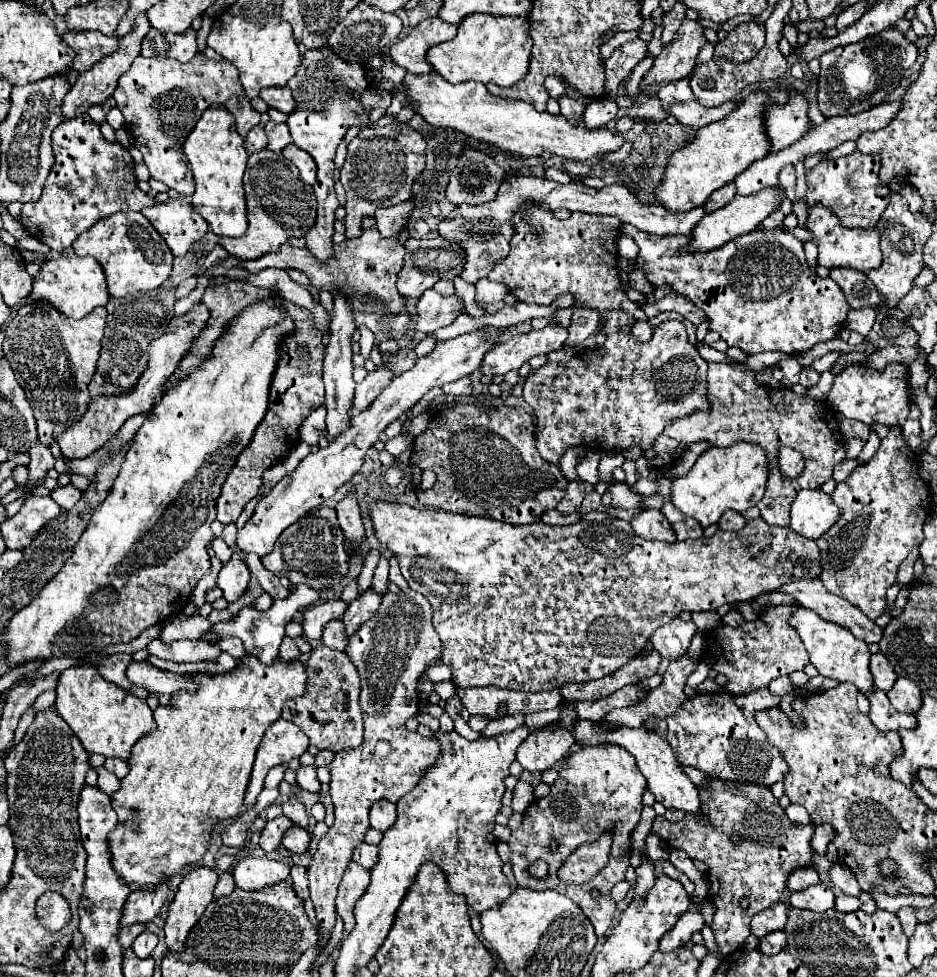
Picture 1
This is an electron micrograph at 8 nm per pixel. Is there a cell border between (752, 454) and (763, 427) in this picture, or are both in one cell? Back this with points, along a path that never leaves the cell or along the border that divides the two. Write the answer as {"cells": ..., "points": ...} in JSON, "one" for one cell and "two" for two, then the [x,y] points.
{"cells":"two","points":[[713,446],[726,448],[727,446],[744,442],[758,444],[765,451],[769,475],[764,496],[757,506]]}

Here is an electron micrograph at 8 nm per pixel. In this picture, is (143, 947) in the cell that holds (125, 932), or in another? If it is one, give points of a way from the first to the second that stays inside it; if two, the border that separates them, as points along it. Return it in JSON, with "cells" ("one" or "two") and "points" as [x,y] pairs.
{"cells":"two","points":[[131,948],[134,939],[136,939],[136,937],[143,930],[147,930]]}

